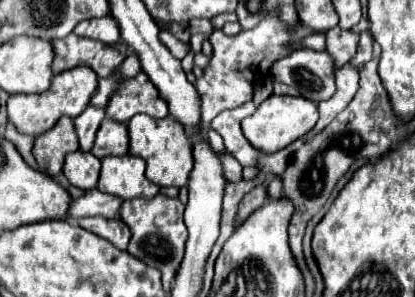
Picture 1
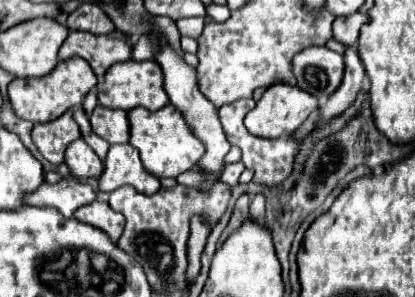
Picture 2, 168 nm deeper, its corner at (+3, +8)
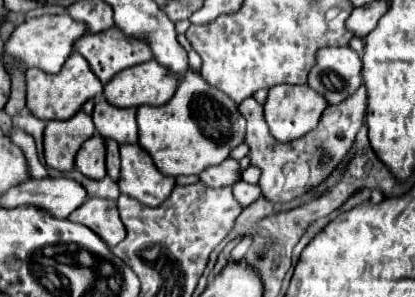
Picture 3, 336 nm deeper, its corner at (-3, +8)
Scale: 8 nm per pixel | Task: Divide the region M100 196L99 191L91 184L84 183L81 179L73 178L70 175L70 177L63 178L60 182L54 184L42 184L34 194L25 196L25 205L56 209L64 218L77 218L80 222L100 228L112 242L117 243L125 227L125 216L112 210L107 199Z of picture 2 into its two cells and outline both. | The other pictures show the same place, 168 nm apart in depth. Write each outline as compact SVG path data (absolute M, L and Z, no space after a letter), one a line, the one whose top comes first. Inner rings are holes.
M70 175L54 184L42 184L34 194L25 196L25 205L50 207L64 218L71 218L78 208L92 204L100 196L91 184Z
M105 197L97 198L92 204L78 208L73 214L80 222L100 228L112 242L117 243L125 227L125 216L112 210Z

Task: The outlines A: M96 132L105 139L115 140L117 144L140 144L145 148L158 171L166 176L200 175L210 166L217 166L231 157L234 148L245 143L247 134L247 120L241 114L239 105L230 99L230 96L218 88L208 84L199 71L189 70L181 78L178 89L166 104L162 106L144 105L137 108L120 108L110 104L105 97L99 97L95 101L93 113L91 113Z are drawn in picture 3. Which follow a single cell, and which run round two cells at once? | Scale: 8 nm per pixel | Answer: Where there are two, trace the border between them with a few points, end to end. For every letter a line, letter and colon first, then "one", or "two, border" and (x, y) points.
A: two, border (137, 109), (135, 111), (137, 142)

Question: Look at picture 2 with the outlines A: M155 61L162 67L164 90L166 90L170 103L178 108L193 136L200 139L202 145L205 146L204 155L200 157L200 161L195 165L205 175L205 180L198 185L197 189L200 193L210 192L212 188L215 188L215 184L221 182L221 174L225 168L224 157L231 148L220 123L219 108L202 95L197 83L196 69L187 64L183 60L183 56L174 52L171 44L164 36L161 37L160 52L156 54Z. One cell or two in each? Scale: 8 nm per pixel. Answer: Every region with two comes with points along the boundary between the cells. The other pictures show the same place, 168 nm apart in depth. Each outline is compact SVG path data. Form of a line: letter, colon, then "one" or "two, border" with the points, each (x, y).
A: one

